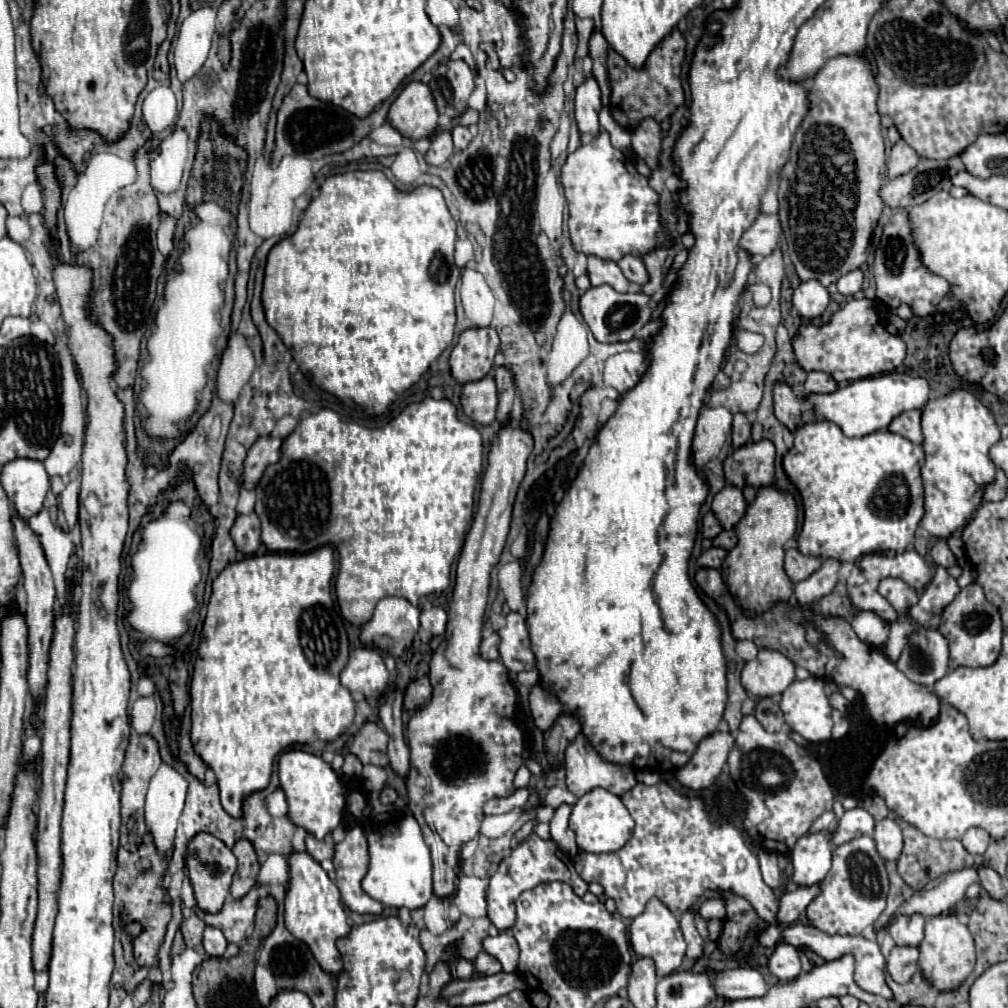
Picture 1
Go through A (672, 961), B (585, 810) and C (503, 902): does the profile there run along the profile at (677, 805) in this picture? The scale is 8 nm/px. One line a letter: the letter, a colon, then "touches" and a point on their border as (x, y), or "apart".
A: touches (661, 902)
B: touches (626, 842)
C: touches (577, 872)

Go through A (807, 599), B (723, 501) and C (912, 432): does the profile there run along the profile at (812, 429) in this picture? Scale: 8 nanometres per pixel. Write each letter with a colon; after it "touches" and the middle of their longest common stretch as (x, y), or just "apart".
A: touches (835, 559)
B: apart
C: touches (903, 436)

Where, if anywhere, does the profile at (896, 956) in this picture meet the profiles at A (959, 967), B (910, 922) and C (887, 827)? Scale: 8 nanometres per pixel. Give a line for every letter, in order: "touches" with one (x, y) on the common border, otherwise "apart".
A: touches (917, 959)
B: touches (906, 945)
C: apart

